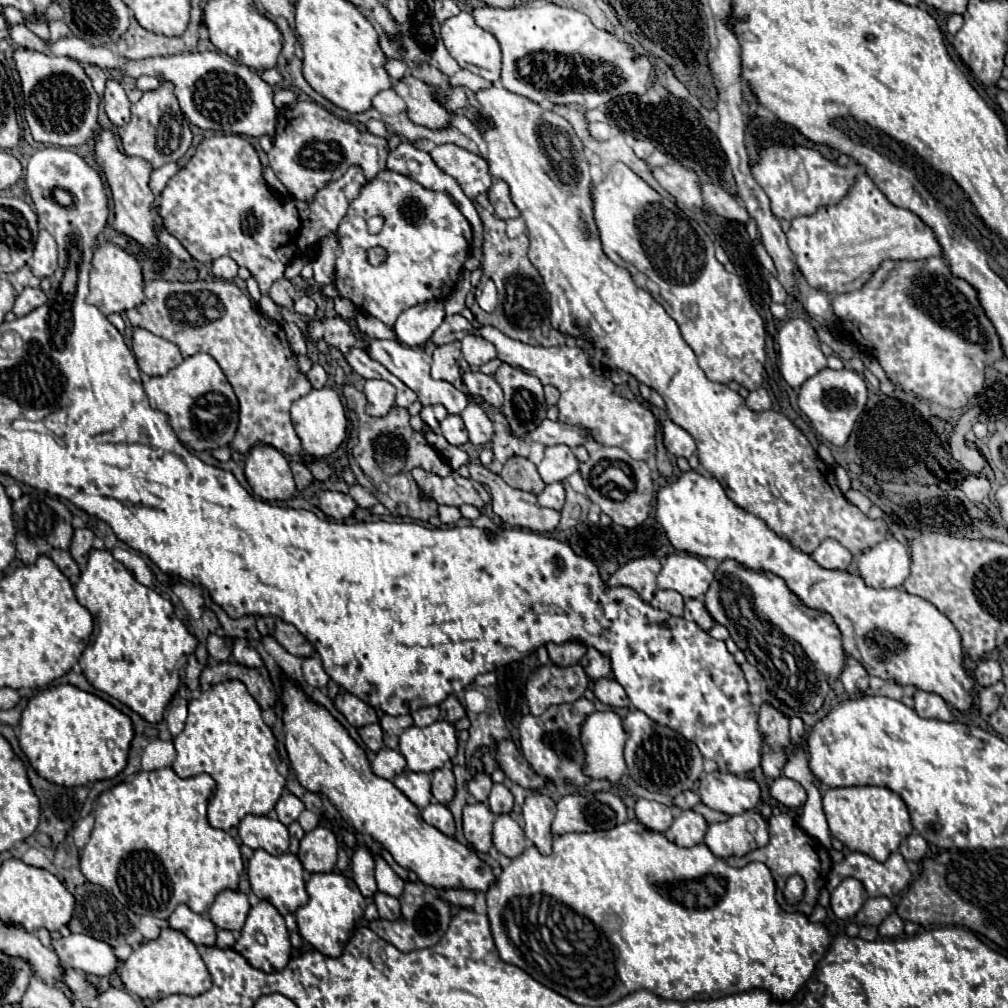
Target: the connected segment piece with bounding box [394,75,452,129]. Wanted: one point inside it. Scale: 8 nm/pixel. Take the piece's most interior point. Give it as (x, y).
(424, 109)

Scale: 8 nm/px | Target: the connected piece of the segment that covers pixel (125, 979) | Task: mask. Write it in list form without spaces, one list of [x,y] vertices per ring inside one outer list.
[[[164,927],[158,939],[140,943],[140,947],[132,951],[132,955],[122,963],[120,979],[130,993],[148,1001],[156,1001],[174,993],[200,995],[212,987],[210,973],[196,945],[182,931],[176,931],[170,927]]]

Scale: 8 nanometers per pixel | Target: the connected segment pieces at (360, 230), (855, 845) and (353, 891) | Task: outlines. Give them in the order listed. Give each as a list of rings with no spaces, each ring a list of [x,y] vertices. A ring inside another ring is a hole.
[[[384,169],[360,189],[338,227],[340,255],[336,257],[334,285],[360,311],[372,313],[392,327],[404,309],[434,297],[446,299],[454,291],[458,273],[468,257],[470,237],[470,223],[446,193],[424,189],[410,177]],[[374,215],[386,219],[378,235],[370,235],[366,227],[366,221]],[[376,245],[386,249],[386,259],[380,265],[370,265],[366,251]]]
[[[834,787],[824,793],[822,807],[836,839],[840,839],[850,851],[866,853],[880,863],[884,863],[888,853],[896,851],[902,839],[914,829],[904,801],[886,787]]]
[[[338,871],[314,873],[306,883],[306,891],[310,895],[310,901],[296,911],[298,931],[308,943],[312,943],[324,955],[338,957],[344,949],[344,943],[350,939],[356,921],[364,915],[368,899],[362,897],[358,885],[354,885],[350,877]]]

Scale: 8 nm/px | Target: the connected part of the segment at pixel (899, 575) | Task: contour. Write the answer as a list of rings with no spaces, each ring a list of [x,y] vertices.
[[[890,535],[870,551],[862,553],[858,571],[870,587],[900,587],[910,575],[910,553]]]

